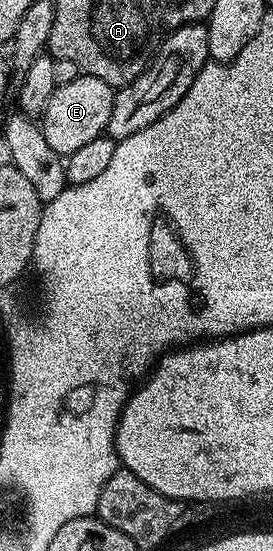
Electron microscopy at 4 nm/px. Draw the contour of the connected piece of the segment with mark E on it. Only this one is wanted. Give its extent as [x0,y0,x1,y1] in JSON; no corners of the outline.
[39,73,114,157]

